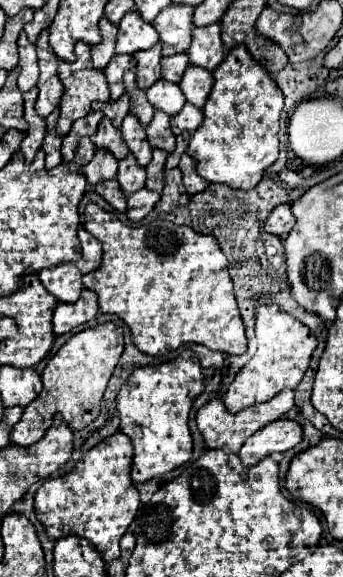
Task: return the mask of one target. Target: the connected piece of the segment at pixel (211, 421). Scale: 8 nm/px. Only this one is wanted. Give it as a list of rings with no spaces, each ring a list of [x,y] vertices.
[[[282,390],[280,394],[276,394],[270,402],[264,402],[264,404],[256,404],[256,406],[250,406],[248,410],[242,410],[238,414],[230,414],[226,410],[226,406],[222,404],[220,398],[216,400],[210,400],[204,408],[198,410],[198,416],[196,416],[196,424],[198,424],[198,430],[202,432],[204,436],[204,442],[208,448],[212,450],[230,450],[230,452],[238,452],[240,446],[246,442],[246,438],[250,438],[254,432],[258,432],[260,428],[264,428],[266,424],[274,422],[274,420],[280,420],[288,410],[294,408],[294,392],[292,390]]]

